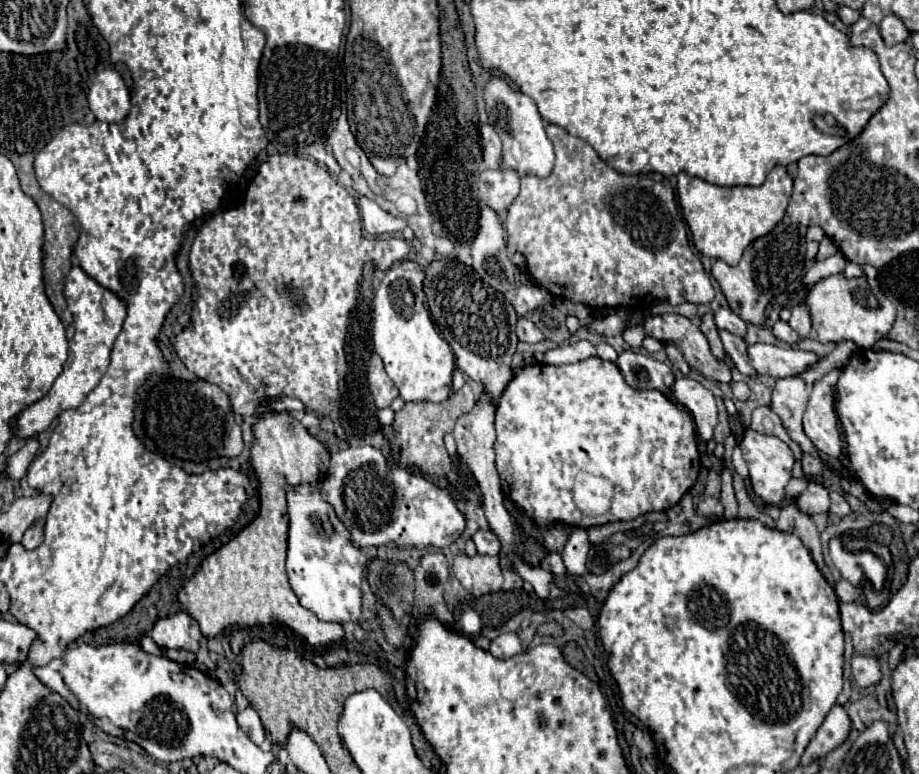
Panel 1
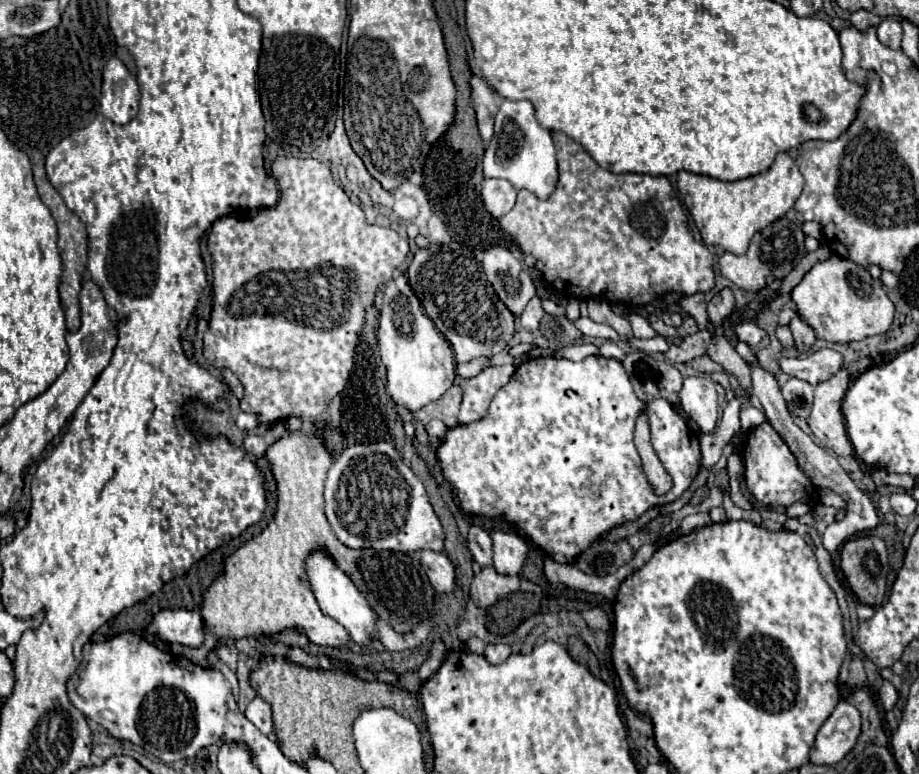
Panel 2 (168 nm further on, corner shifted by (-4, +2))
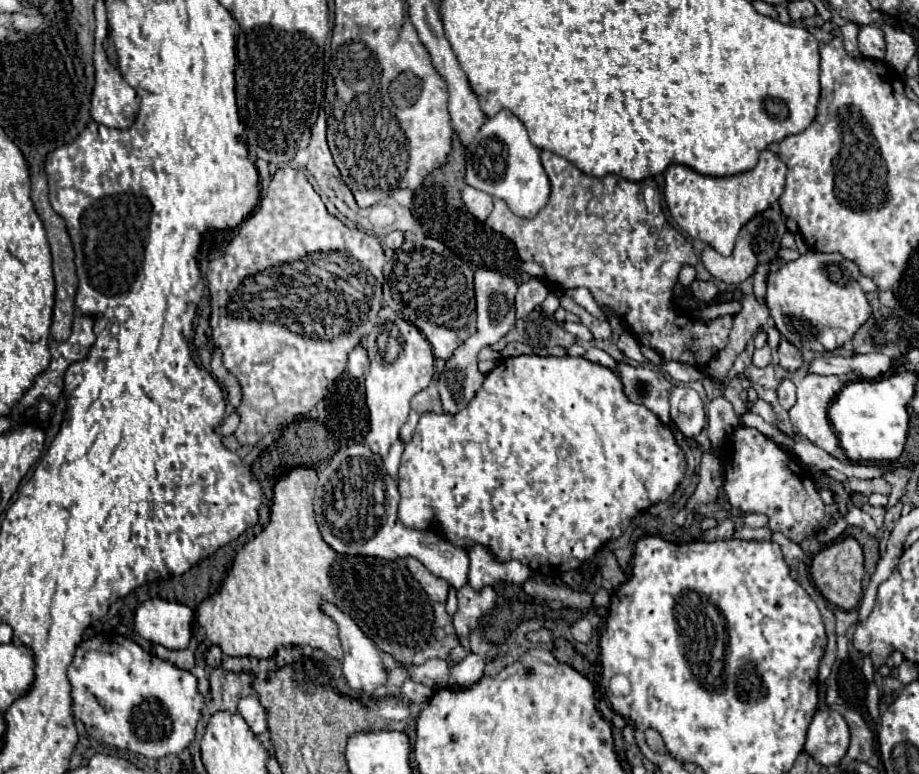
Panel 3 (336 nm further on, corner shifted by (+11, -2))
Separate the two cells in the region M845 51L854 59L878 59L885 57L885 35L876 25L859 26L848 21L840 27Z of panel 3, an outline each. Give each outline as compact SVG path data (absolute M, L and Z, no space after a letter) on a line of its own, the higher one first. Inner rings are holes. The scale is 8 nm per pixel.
M848 21L846 25L840 27L845 51L847 51L850 57L854 57L855 60L863 58L863 55L859 52L858 48L859 28L860 26L857 25L857 23L852 23L851 21Z
M863 25L859 28L858 48L863 58L884 60L885 35L876 25Z

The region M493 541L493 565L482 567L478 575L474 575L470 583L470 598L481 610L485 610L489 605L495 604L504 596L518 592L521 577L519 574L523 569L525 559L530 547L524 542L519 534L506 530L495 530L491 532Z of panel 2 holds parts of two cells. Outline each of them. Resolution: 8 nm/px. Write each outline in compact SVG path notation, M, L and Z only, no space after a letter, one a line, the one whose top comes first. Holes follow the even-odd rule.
M506 530L491 532L493 541L493 564L502 575L519 575L523 569L530 547L519 534Z
M493 565L482 567L470 583L470 598L481 610L495 604L504 596L518 592L521 577L519 575L502 575Z

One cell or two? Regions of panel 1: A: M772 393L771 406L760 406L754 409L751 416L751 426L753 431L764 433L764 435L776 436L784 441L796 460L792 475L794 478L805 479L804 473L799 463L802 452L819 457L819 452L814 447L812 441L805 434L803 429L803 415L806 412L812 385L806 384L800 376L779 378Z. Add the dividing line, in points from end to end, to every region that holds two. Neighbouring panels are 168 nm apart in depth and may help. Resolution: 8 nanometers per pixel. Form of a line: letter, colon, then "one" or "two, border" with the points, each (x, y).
A: two, border (771, 406), (771, 410), (779, 418), (786, 433), (802, 451)

